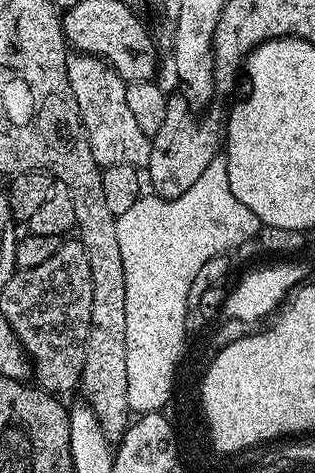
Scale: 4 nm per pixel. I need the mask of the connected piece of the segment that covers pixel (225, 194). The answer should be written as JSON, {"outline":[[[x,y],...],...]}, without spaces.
{"outline":[[[217,154],[213,161],[209,161],[205,173],[201,173],[201,177],[197,177],[197,181],[193,181],[193,185],[189,185],[185,193],[181,193],[176,199],[165,199],[154,193],[140,194],[138,201],[128,211],[117,216],[116,227],[125,269],[125,354],[129,405],[135,413],[162,412],[163,406],[171,399],[171,390],[177,381],[173,368],[176,356],[181,355],[186,341],[184,326],[185,317],[189,313],[187,298],[193,277],[205,261],[218,255],[226,256],[243,242],[256,238],[261,224],[253,209],[245,209],[245,205],[241,205],[241,201],[233,197],[233,189],[229,189],[227,160],[222,154]]]}

